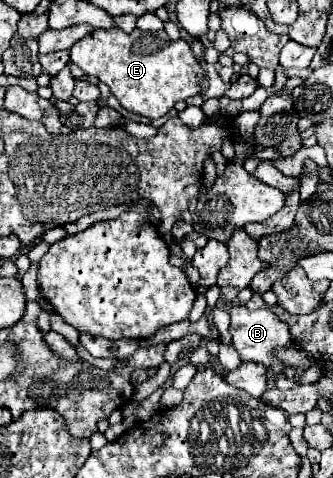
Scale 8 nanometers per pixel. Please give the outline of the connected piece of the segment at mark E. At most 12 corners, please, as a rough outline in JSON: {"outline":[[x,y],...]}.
{"outline":[[95,29],[71,61],[149,119],[201,93],[205,71],[165,31]]}

